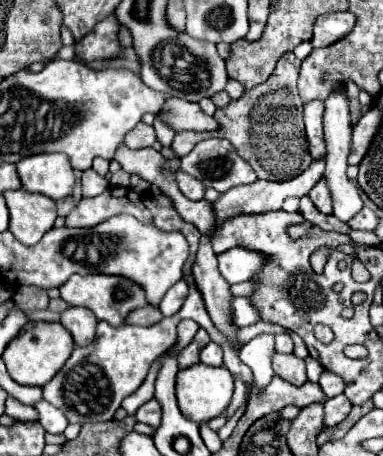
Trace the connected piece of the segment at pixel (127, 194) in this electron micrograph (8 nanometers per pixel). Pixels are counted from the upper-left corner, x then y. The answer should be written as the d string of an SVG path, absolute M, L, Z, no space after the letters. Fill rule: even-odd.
M108 188L100 196L82 198L66 216L68 228L92 228L116 214L132 214L142 222L152 222L150 210L142 204L140 196L132 188Z

